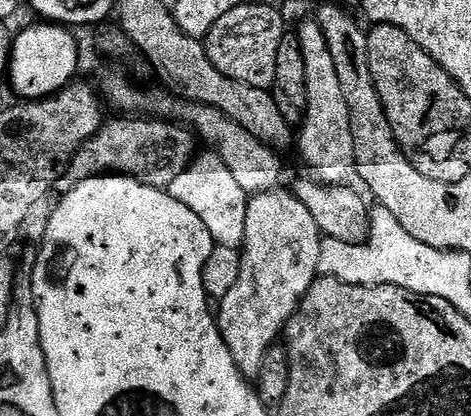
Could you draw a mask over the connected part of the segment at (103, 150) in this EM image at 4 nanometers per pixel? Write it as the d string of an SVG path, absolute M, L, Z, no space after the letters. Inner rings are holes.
M157 118L118 119L122 120L107 119L102 129L90 140L85 140L80 150L76 150L60 177L63 189L69 190L81 180L93 176L113 174L131 176L142 184L166 190L172 182L176 182L176 178L180 178L180 174L184 174L196 155L195 133L177 122Z

